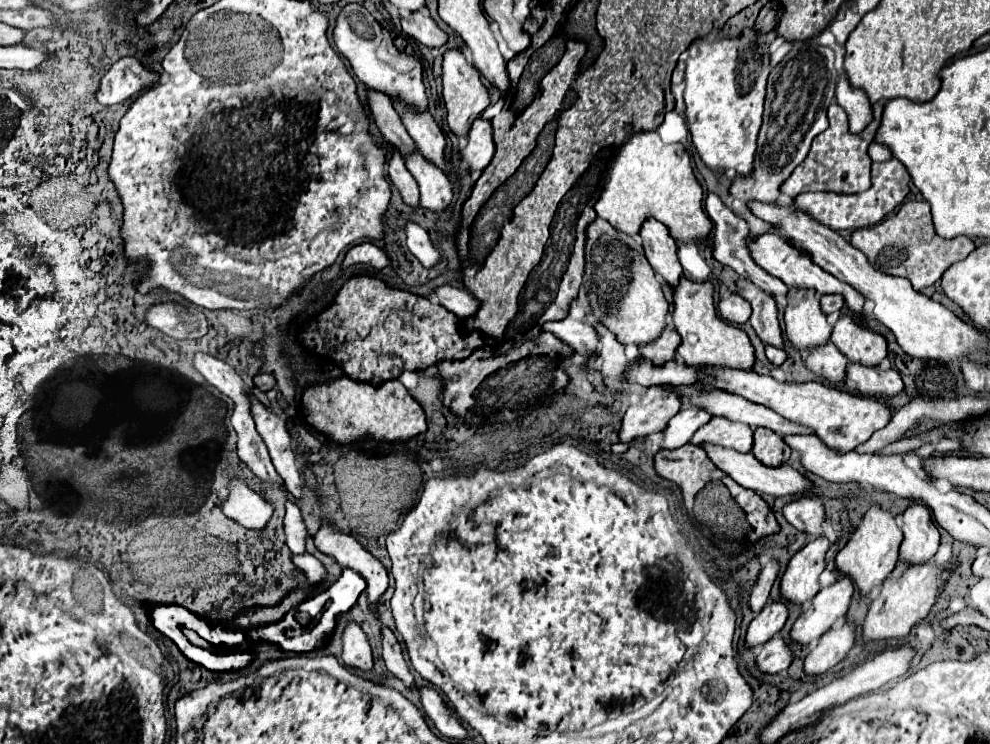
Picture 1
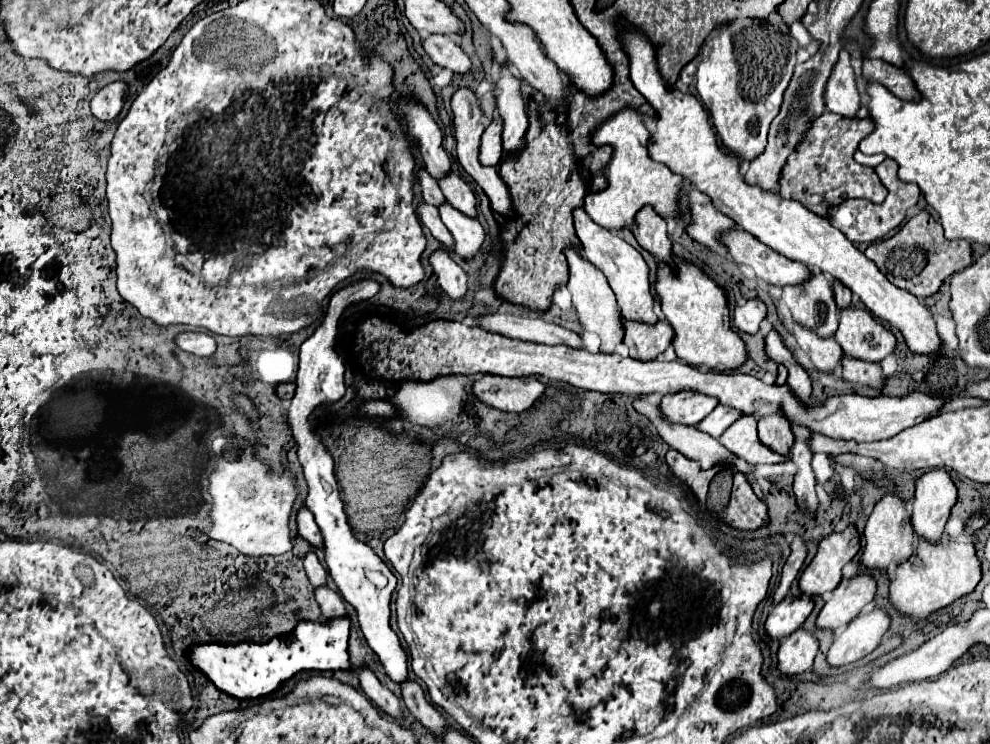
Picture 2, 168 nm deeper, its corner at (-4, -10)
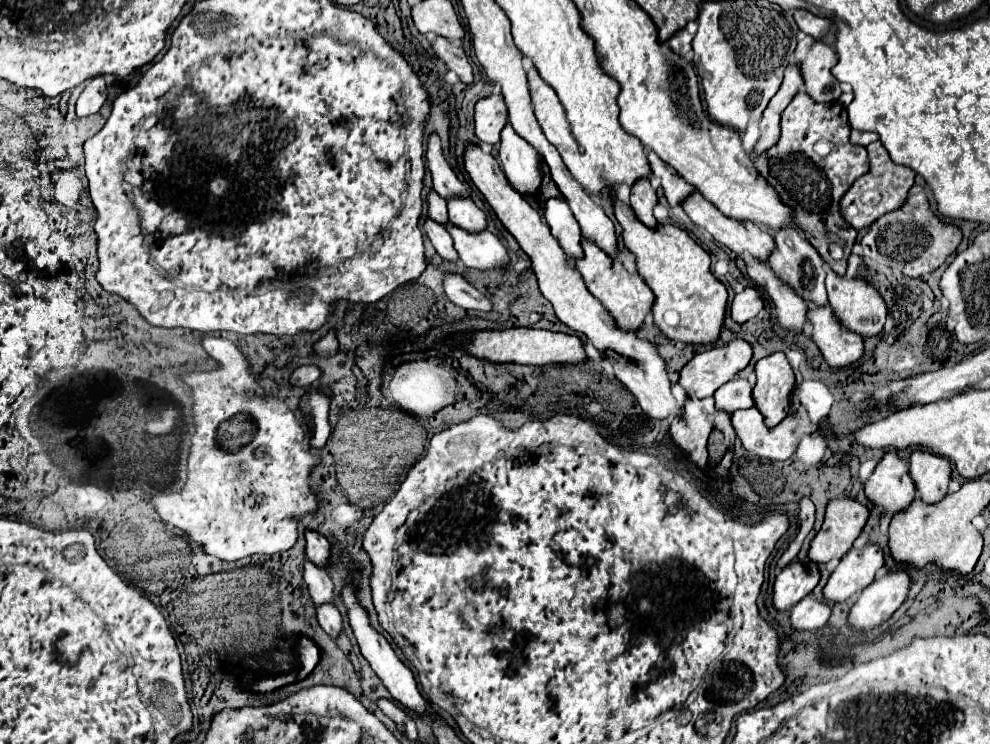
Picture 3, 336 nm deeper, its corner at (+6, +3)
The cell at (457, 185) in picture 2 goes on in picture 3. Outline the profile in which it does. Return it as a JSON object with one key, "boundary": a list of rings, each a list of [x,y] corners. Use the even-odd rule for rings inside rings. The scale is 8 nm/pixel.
{"boundary":[[[453,196],[451,200],[447,200],[447,208],[449,208],[449,220],[453,220],[453,224],[467,228],[469,232],[479,232],[485,230],[487,220],[485,214],[473,204],[473,200],[467,196]]]}

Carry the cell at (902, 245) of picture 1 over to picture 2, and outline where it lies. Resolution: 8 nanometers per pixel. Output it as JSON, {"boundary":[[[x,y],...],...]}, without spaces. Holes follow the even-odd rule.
{"boundary":[[[919,211],[911,217],[893,237],[883,239],[867,247],[865,255],[879,267],[879,271],[897,287],[913,293],[923,299],[935,295],[941,283],[971,265],[971,247],[967,241],[947,241],[943,235],[943,227],[927,213]]]}

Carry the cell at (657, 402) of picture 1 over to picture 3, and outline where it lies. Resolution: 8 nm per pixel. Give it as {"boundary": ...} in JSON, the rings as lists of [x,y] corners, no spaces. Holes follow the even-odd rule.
{"boundary":[[[733,340],[721,348],[695,354],[695,358],[681,368],[677,384],[685,388],[689,398],[709,398],[749,364],[751,354],[751,346],[745,340]]]}

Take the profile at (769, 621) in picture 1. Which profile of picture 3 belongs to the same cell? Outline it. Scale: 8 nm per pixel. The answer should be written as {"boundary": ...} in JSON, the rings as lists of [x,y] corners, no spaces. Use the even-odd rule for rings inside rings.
{"boundary":[[[797,562],[789,564],[781,570],[781,574],[775,578],[773,586],[773,606],[779,612],[785,612],[793,608],[799,600],[803,600],[819,582],[819,570],[817,568],[805,568]]]}

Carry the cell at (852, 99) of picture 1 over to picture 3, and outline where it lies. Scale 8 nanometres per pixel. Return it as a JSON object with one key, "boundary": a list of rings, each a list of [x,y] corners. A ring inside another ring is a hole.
{"boundary":[[[805,36],[803,40],[799,40],[799,44],[795,48],[795,62],[801,64],[805,88],[813,100],[817,100],[817,102],[839,100],[841,86],[839,86],[839,80],[831,74],[831,68],[837,64],[837,54],[831,46],[827,46],[825,42],[815,42],[815,40],[811,40],[811,36]]]}

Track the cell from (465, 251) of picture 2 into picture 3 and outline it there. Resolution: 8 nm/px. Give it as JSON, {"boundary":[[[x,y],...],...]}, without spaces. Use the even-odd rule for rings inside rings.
{"boundary":[[[447,222],[445,228],[449,230],[453,238],[453,246],[459,254],[459,260],[465,266],[477,268],[477,270],[489,270],[489,268],[503,268],[509,262],[505,246],[489,230],[467,232],[455,226],[453,222]]]}

